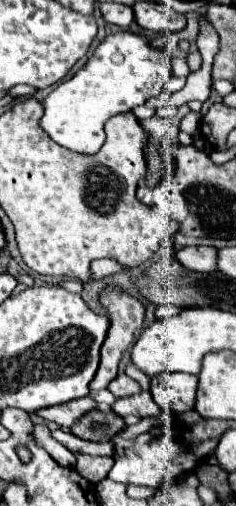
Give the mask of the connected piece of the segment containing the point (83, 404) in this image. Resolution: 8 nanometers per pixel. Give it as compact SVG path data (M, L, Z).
M86 396L74 402L64 402L62 406L50 406L46 410L38 410L38 414L48 422L56 422L62 428L70 428L78 418L82 418L82 414L88 414L90 410L96 410L96 408L98 404L94 402L94 398Z

